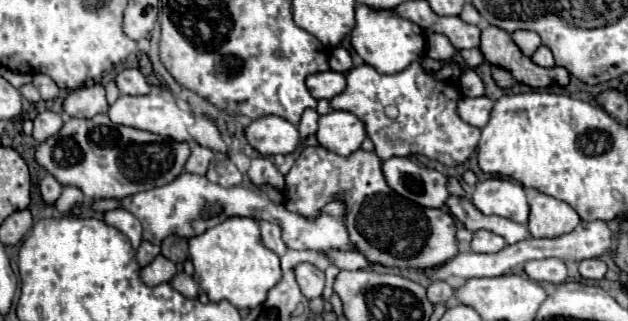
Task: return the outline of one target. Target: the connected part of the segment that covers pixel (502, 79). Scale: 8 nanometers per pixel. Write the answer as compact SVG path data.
M492 67L492 73L496 75L496 85L500 89L512 89L516 87L516 79L512 79L512 75L508 75L508 71L504 71L504 67Z

